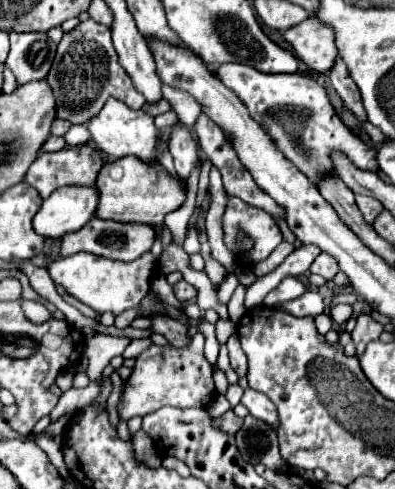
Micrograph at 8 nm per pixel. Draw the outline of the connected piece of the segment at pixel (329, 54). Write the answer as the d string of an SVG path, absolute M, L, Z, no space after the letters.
M303 20L283 32L283 40L295 56L315 72L327 72L337 58L331 28L323 28L317 20Z

